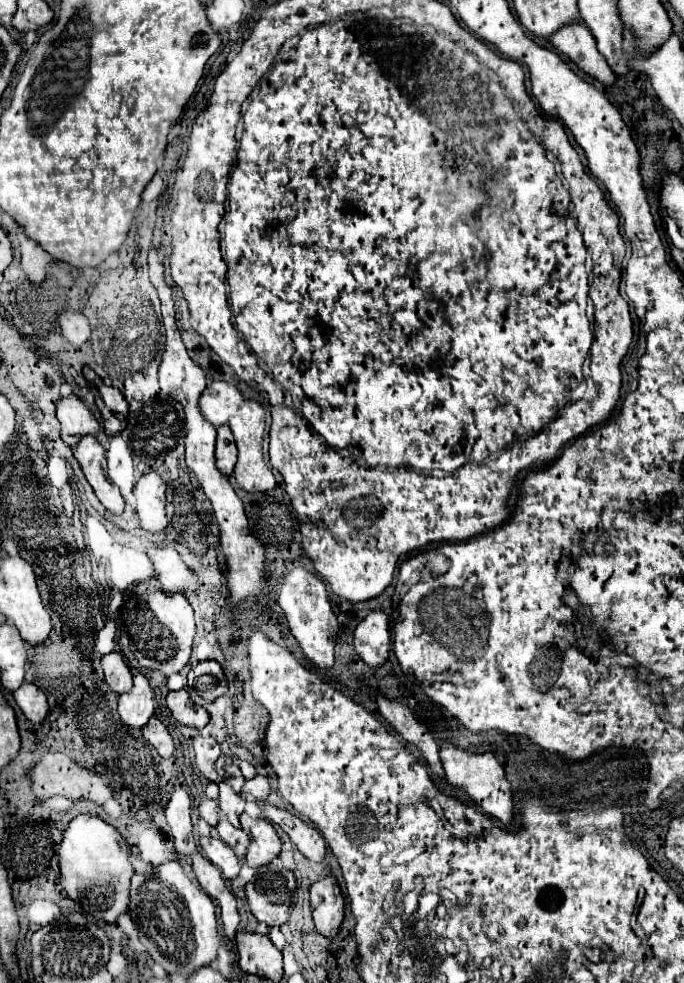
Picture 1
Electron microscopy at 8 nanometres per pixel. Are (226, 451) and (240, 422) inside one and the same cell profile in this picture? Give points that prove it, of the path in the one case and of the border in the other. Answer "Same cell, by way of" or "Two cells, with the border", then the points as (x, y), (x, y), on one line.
Two cells, with the border (228, 424), (231, 428), (231, 431), (233, 432), (233, 437), (238, 449), (237, 464), (235, 465), (233, 474)

